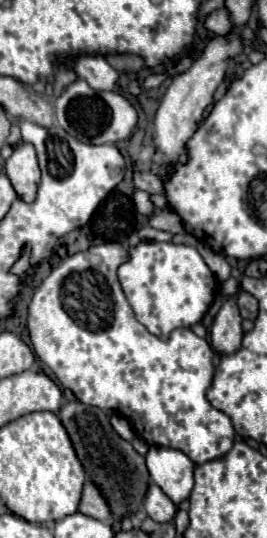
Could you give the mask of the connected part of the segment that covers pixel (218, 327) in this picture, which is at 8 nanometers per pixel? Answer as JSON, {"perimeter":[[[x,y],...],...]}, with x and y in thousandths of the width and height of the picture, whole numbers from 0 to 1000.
{"perimeter":[[[854,556],[824,582],[809,586],[801,593],[801,604],[794,604],[794,615],[787,615],[787,634],[794,634],[794,645],[831,656],[831,660],[861,660],[861,656],[884,656],[899,649],[899,638],[906,638],[906,589],[891,582],[891,567],[876,556]]]}

